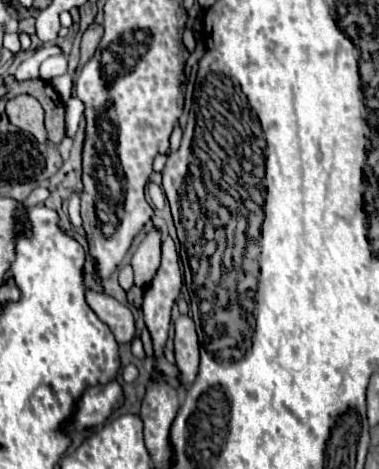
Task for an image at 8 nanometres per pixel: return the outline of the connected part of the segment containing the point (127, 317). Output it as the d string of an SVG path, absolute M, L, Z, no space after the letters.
M88 290L86 300L88 300L90 308L94 308L98 318L110 326L110 330L114 332L114 336L120 344L132 342L132 338L136 336L136 322L134 322L132 312L124 304L120 304L112 296L106 296L106 294L100 294L94 290Z

